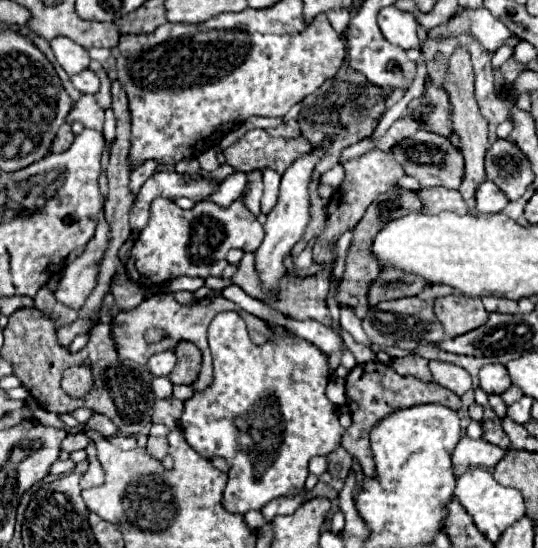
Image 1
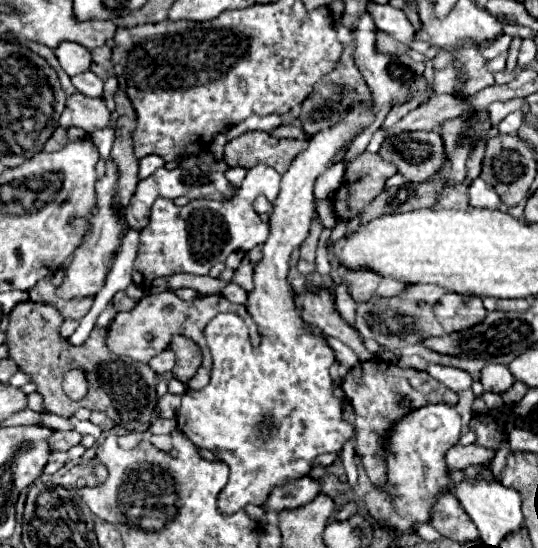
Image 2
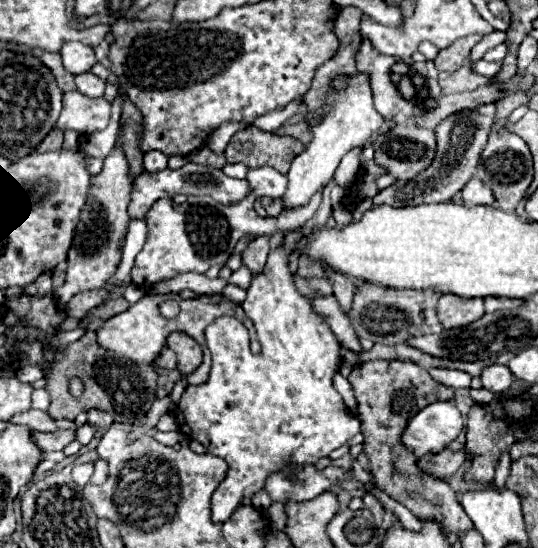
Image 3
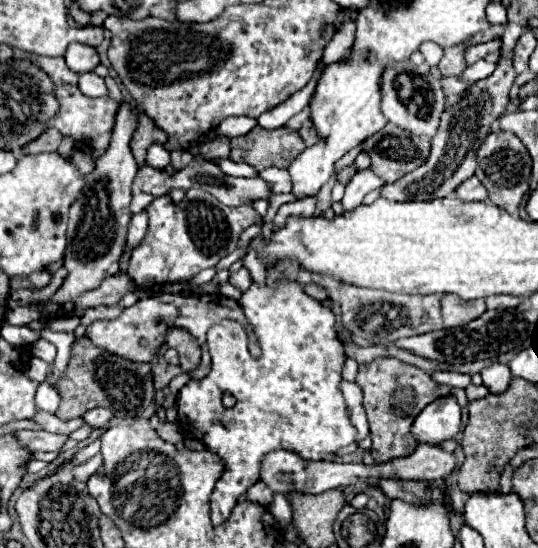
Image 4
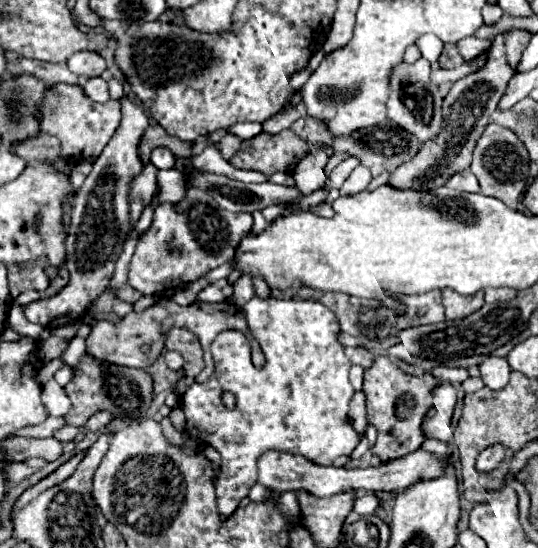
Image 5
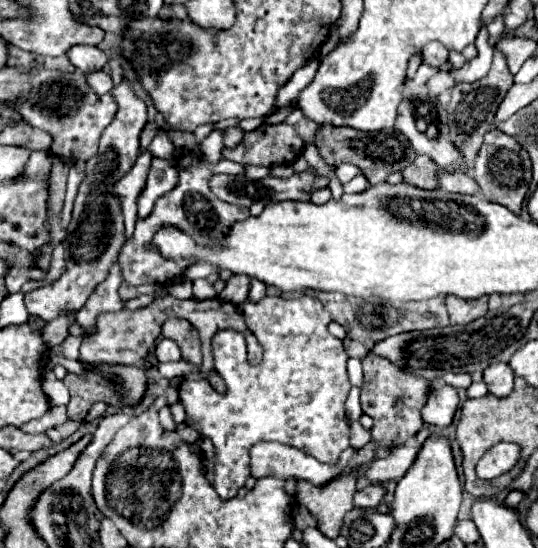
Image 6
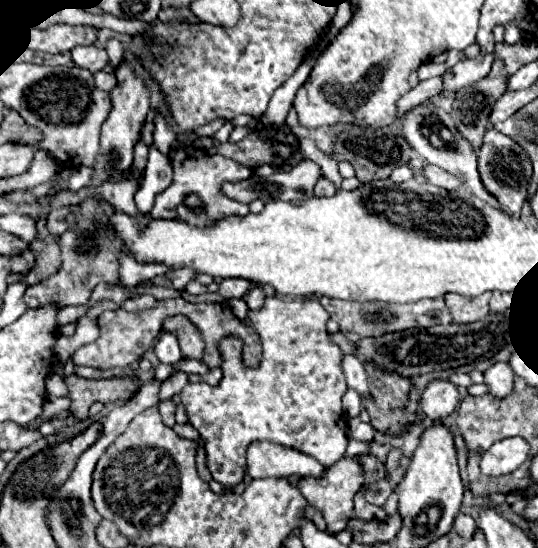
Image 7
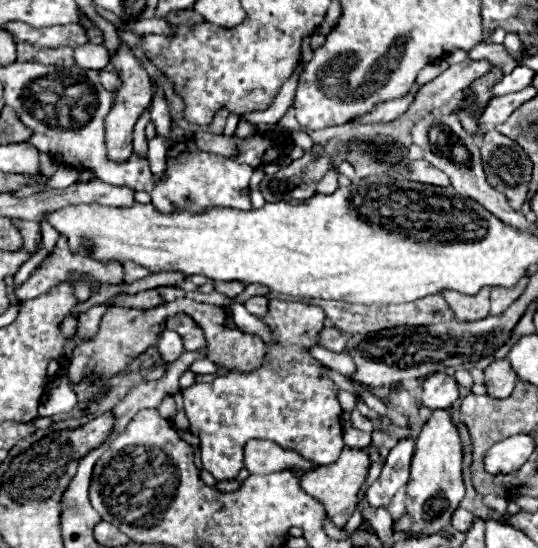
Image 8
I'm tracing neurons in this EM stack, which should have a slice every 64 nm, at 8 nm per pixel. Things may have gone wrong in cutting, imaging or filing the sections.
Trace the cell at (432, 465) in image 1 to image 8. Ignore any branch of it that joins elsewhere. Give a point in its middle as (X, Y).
(441, 391)

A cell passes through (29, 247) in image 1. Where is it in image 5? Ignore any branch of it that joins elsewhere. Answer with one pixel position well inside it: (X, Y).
(22, 221)

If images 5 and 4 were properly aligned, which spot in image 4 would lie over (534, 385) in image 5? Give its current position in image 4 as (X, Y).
(537, 391)

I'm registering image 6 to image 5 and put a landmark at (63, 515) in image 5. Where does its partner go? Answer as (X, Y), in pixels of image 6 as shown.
(60, 509)

